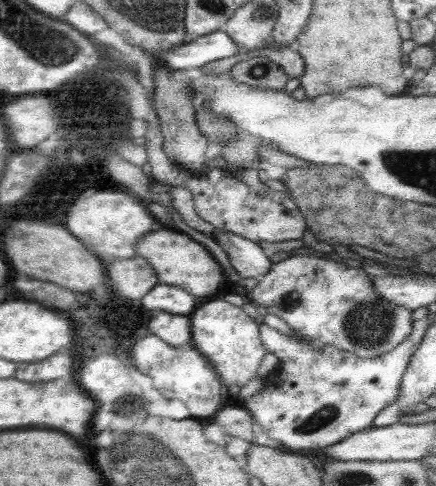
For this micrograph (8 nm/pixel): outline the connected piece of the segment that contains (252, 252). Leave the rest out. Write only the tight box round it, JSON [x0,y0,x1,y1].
[212,230,272,279]

